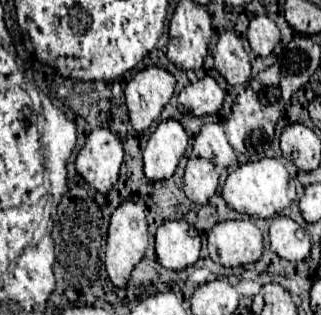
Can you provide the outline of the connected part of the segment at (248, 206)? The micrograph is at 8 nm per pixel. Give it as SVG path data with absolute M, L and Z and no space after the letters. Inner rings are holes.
M262 158L258 162L248 162L248 164L238 166L226 178L226 184L222 188L222 198L236 212L244 212L256 218L274 218L282 214L282 210L288 208L292 200L296 198L296 192L290 180L292 178L282 162L278 162L276 158Z

